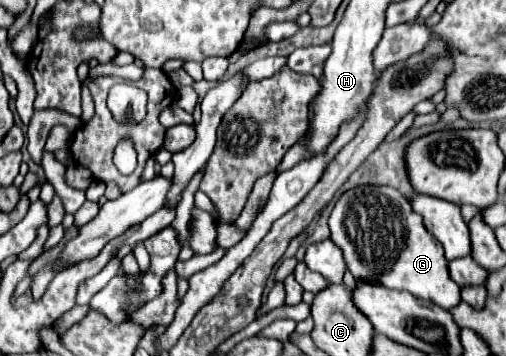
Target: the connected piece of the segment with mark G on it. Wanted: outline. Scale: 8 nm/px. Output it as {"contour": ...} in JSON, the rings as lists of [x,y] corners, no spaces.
{"contour":[[[363,185],[347,191],[335,205],[331,217],[329,217],[329,229],[331,229],[331,241],[343,251],[347,269],[355,275],[357,281],[371,281],[377,285],[383,285],[387,289],[397,291],[409,291],[411,295],[419,299],[427,299],[443,309],[453,309],[461,297],[461,287],[451,281],[451,275],[447,273],[447,259],[443,255],[443,245],[423,229],[421,217],[411,209],[411,203],[393,187],[375,187],[375,185]]]}

